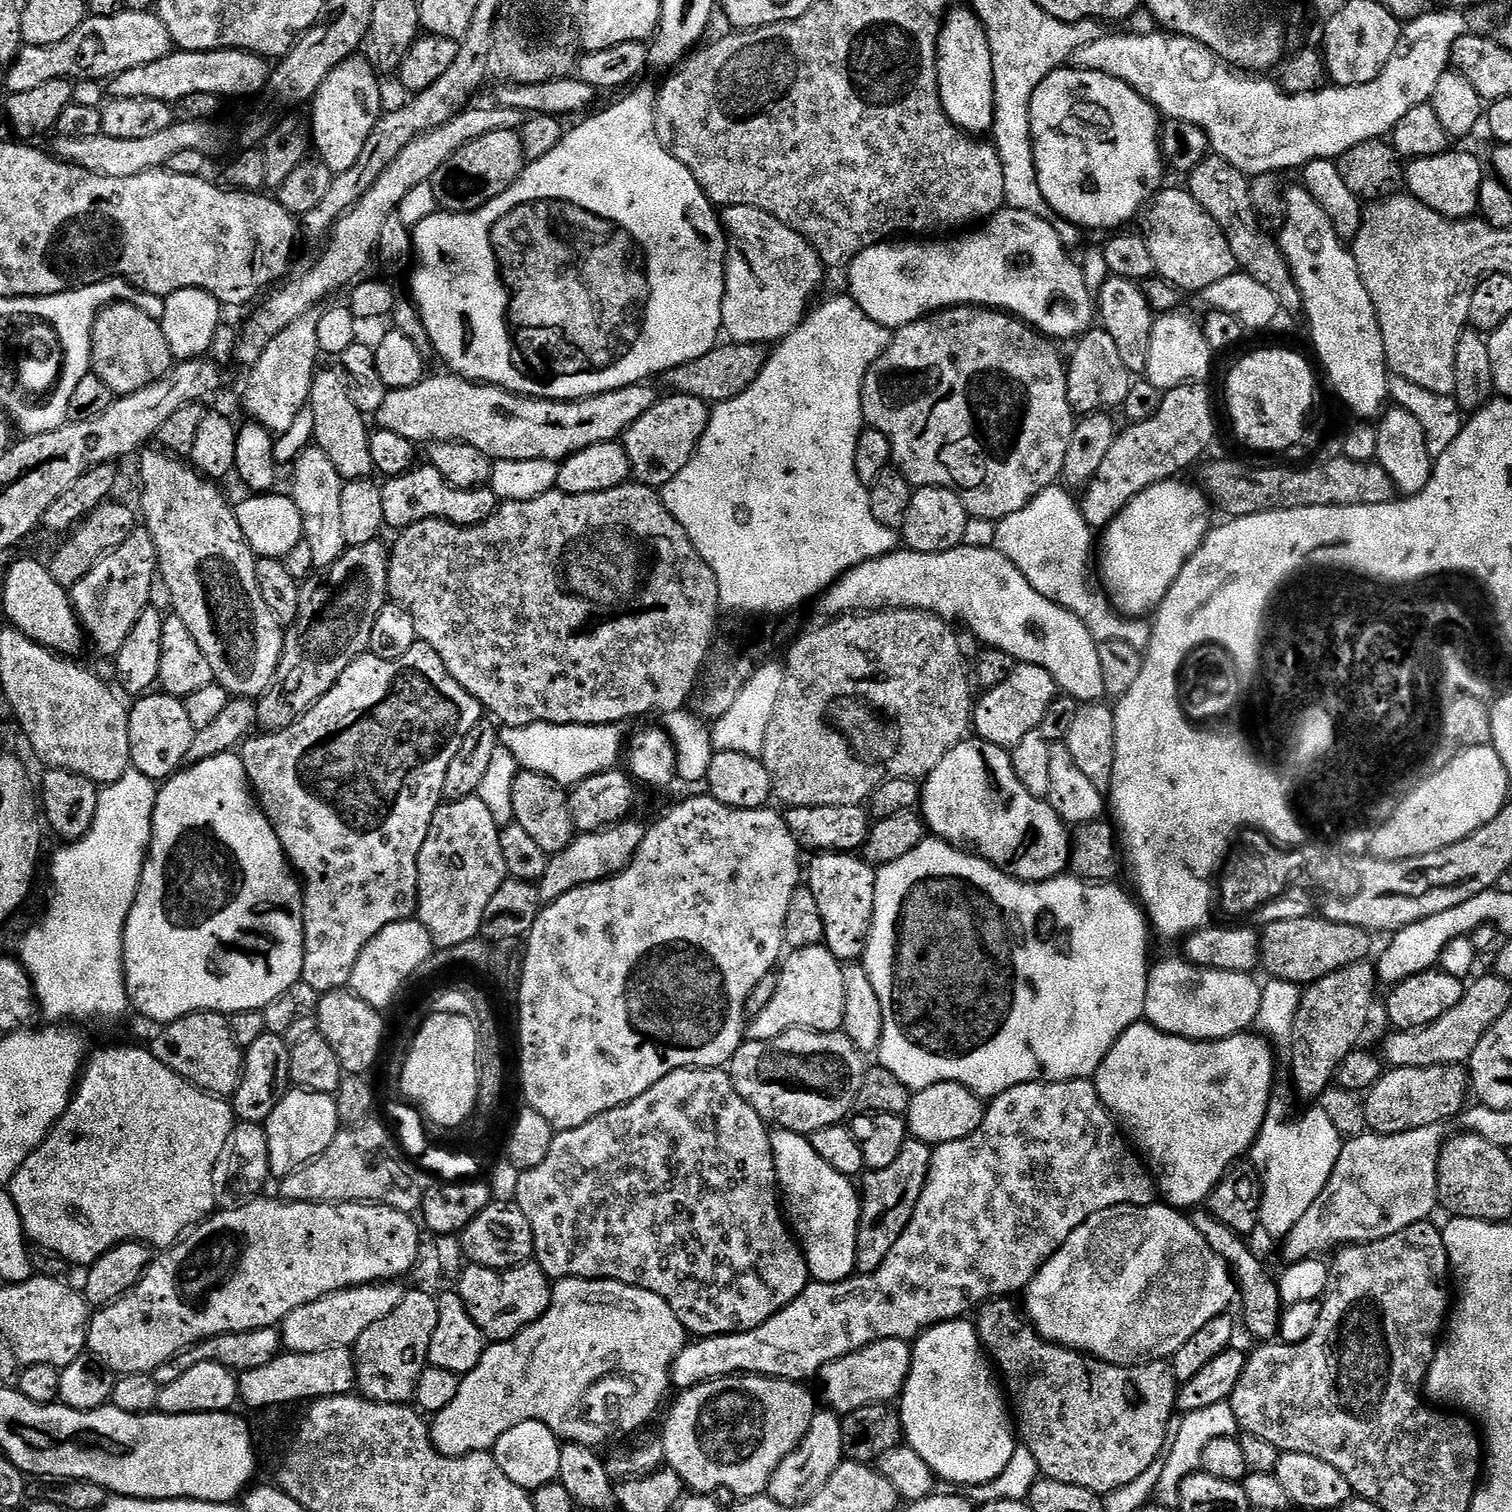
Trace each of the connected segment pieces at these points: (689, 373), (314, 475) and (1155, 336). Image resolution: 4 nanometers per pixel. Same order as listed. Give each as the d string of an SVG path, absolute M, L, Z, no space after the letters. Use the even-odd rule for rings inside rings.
M721 343L710 349L702 358L694 358L677 368L663 373L662 381L669 393L678 396L693 396L709 406L721 404L724 400L742 394L754 382L754 378L763 370L770 352L763 344ZM724 344L724 345L723 345Z
M309 446L291 465L292 489L290 495L302 514L304 538L310 542L310 554L314 557L316 568L326 570L344 552L346 537L342 534L342 490L346 481L334 470L334 462L326 458L326 450Z
M1173 310L1155 317L1150 334L1150 358L1146 362L1146 379L1162 393L1171 388L1207 381L1212 372L1214 353L1204 336L1203 327L1196 324L1180 310Z

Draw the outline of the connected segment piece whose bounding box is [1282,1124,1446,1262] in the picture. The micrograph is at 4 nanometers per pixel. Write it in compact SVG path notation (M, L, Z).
M1435 1124L1389 1136L1367 1134L1353 1140L1345 1139L1338 1162L1330 1174L1330 1182L1326 1182L1322 1194L1314 1198L1314 1206L1310 1206L1290 1234L1283 1237L1285 1261L1311 1260L1324 1254L1320 1252L1331 1253L1341 1246L1369 1244L1390 1238L1390 1234L1398 1234L1398 1230L1406 1230L1411 1224L1427 1221L1431 1217L1428 1215L1438 1208L1438 1158L1444 1149L1444 1130L1444 1124Z

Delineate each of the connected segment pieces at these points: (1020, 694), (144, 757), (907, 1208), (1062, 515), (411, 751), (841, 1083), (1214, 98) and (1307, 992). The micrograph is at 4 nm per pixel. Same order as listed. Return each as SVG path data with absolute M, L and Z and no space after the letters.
M1017 663L1014 674L1002 682L1002 686L994 686L983 693L984 697L974 704L972 722L974 732L979 739L990 742L994 746L1011 750L1026 734L1037 731L1046 718L1046 710L1050 710L1050 702L1058 695L1055 678L1042 666Z
M144 694L136 705L128 708L128 733L130 734L131 767L146 774L146 778L163 782L181 771L188 760L190 742L194 742L196 728L186 714L183 699L178 696Z
M909 1138L902 1146L902 1154L894 1158L890 1166L882 1170L863 1173L864 1188L860 1192L860 1221L858 1222L858 1246L856 1247L856 1272L861 1276L870 1274L886 1262L886 1254L894 1250L894 1242L902 1236L902 1230L914 1214L914 1206L922 1194L922 1186L928 1177L932 1148L921 1140Z
M1053 486L1042 490L1030 503L1022 506L1022 510L1014 510L1014 514L999 520L995 528L994 547L1003 556L1010 558L1010 562L1014 562L1014 566L1018 566L1018 570L1022 570L1026 582L1030 582L1030 586L1034 586L1034 590L1038 590L1038 594L1050 598L1050 602L1074 613L1097 642L1121 640L1130 642L1130 646L1135 648L1147 649L1148 641L1152 638L1149 621L1144 618L1125 618L1113 608L1107 595L1097 585L1097 589L1092 585L1092 576L1094 580L1094 540L1092 544L1092 536L1094 536L1094 532L1088 527L1086 518L1080 512L1077 497L1067 487Z
M417 642L402 658L383 660L371 654L360 656L346 670L342 670L342 678L312 707L306 715L298 718L290 726L277 732L261 731L260 736L252 734L243 741L238 755L244 763L249 785L256 797L257 804L266 814L270 826L274 826L274 834L278 834L278 842L282 842L282 850L288 856L295 875L302 881L304 893L304 962L302 979L320 993L333 992L339 988L348 988L352 982L354 964L358 962L358 954L377 934L399 920L416 916L416 859L422 850L422 842L426 842L426 830L430 830L430 818L434 818L434 810L442 802L441 784L446 782L446 774L454 754L458 754L458 746L476 723L485 715L484 707L446 670L442 658L434 654L429 644Z
M789 1028L769 1040L745 1039L740 1049L732 1055L730 1075L738 1094L742 1094L742 1098L750 1102L752 1109L769 1125L785 1132L811 1134L814 1130L822 1130L849 1119L856 1108L858 1090L862 1090L862 1078L866 1071L864 1060L865 1057L843 1030L816 1032L812 1028Z
M1429 10L1423 16L1407 21L1400 33L1400 47L1390 58L1390 62L1386 62L1382 74L1378 74L1374 82L1349 88L1325 86L1319 92L1286 92L1275 79L1264 80L1268 78L1245 74L1226 63L1218 53L1202 42L1167 30L1157 30L1145 36L1102 34L1098 42L1090 42L1082 46L1082 50L1074 50L1070 64L1078 70L1101 72L1118 78L1132 85L1136 92L1155 105L1161 117L1203 129L1208 135L1211 151L1233 164L1245 176L1251 178L1284 174L1287 168L1300 170L1312 160L1336 160L1346 154L1346 150L1362 142L1387 137L1409 110L1431 101L1442 74L1449 71L1454 42L1470 32L1468 20L1464 17L1467 15L1463 11L1443 11Z
M1359 960L1350 966L1346 966L1342 970L1334 970L1334 974L1326 974L1318 982L1307 985L1300 998L1300 1005L1298 1006L1298 1014L1294 1018L1294 1026L1292 1027L1292 1034L1290 1043L1292 1043L1292 1084L1296 1087L1296 1092L1304 1100L1312 1100L1308 1102L1316 1102L1320 1095L1327 1090L1328 1087L1333 1087L1336 1071L1342 1066L1342 1062L1346 1058L1346 1054L1350 1054L1361 1043L1360 1040L1364 1036L1364 1031L1368 1028L1368 1019L1372 1016L1372 999L1376 996L1376 988L1378 989L1378 968L1375 963L1368 960Z

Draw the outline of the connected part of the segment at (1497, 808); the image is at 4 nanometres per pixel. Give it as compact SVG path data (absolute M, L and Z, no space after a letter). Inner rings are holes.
M1483 744L1477 748L1468 748L1465 752L1460 752L1447 764L1446 774L1438 777L1438 782L1424 787L1422 791L1416 792L1412 800L1408 800L1405 809L1400 809L1399 814L1393 818L1392 824L1384 828L1384 832L1376 832L1376 840L1366 848L1376 848L1378 860L1405 860L1411 856L1421 856L1430 854L1434 850L1442 850L1470 834L1474 834L1486 822L1490 822L1504 809L1505 804L1509 803L1508 780L1510 773L1504 769L1502 758L1496 749Z

